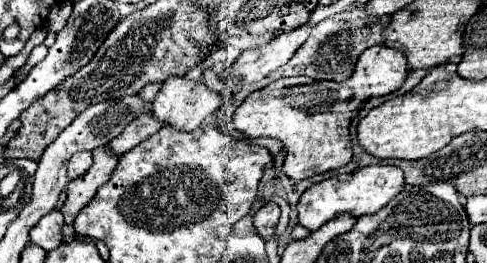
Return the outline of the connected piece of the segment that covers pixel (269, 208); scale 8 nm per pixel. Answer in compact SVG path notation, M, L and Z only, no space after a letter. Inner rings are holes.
M265 203L255 215L253 215L253 223L259 231L259 235L267 241L271 235L273 235L273 229L279 221L279 215L281 215L281 209L277 203Z

